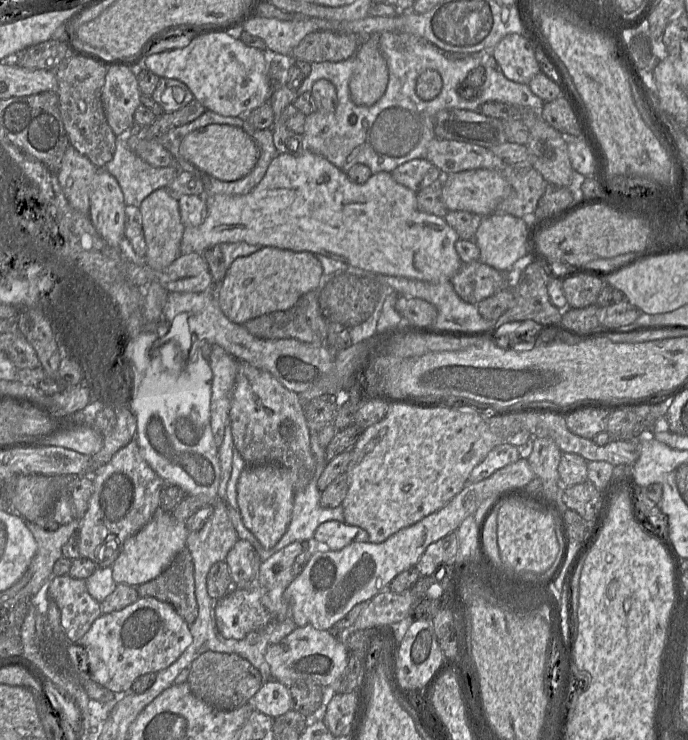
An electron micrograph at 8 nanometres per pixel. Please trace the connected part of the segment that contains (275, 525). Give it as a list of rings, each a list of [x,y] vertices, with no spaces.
[[[274,463],[247,465],[238,480],[237,502],[244,526],[252,532],[263,548],[273,548],[286,532],[292,516],[292,473],[284,466]]]

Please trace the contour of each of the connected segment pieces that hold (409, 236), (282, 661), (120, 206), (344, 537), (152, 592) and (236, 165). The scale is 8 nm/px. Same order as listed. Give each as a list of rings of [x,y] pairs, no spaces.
[[[305,150],[298,156],[288,153],[278,153],[270,162],[262,180],[248,194],[238,196],[222,194],[205,195],[205,201],[207,205],[207,217],[199,226],[184,228],[180,246],[181,254],[203,253],[208,248],[215,245],[221,245],[222,243],[246,242],[251,245],[276,247],[292,251],[306,251],[315,255],[322,254],[328,258],[347,263],[353,267],[372,273],[405,277],[426,282],[450,281],[462,265],[462,261],[455,249],[455,244],[460,239],[457,232],[448,225],[444,218],[420,211],[417,207],[416,192],[397,183],[391,176],[391,173],[379,172],[373,174],[364,184],[357,184],[350,180],[347,172],[343,172],[326,158],[309,150]]]
[[[311,624],[296,627],[278,643],[268,648],[265,660],[272,679],[290,687],[296,681],[313,681],[321,687],[335,685],[348,666],[348,652],[344,643],[328,630],[317,629]]]
[[[98,169],[93,178],[90,197],[89,217],[97,233],[112,247],[119,248],[126,261],[144,263],[135,257],[135,254],[124,235],[126,222],[126,205],[124,196],[117,180],[105,169]]]
[[[335,520],[322,523],[313,537],[313,543],[317,548],[329,548],[334,551],[354,542],[370,542],[370,536],[360,527]]]
[[[186,547],[159,576],[140,584],[136,589],[139,597],[153,597],[171,605],[189,625],[198,616],[194,562]]]
[[[209,124],[188,133],[181,141],[180,154],[199,170],[221,181],[235,181],[248,175],[259,158],[254,140],[240,127]]]

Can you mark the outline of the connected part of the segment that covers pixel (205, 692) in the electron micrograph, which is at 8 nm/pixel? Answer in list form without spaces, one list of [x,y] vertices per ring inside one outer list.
[[[204,652],[191,663],[188,670],[187,683],[192,692],[209,705],[225,711],[251,703],[264,683],[260,672],[234,652]]]

